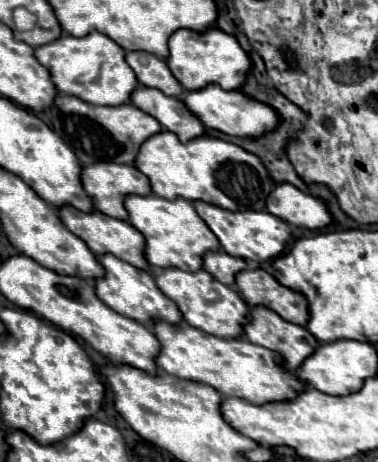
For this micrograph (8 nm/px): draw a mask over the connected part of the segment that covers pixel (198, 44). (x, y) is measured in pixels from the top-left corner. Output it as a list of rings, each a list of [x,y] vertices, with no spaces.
[[[209,27],[207,31],[191,31],[191,29],[179,29],[169,39],[169,57],[167,65],[175,79],[187,89],[201,89],[207,83],[217,83],[227,91],[241,89],[245,81],[245,73],[251,67],[249,55],[241,49],[237,39],[217,27]]]

